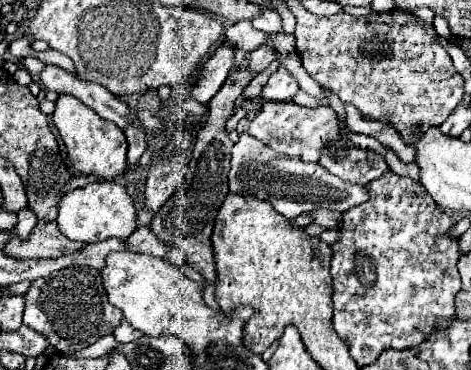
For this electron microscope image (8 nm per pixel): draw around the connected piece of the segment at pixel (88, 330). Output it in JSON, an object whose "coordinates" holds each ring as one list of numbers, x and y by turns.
{"coordinates":[[69,266,57,270,55,274,33,280,25,294,23,324,39,334,45,334,57,352,79,352,97,342,101,336,111,334,121,322,123,314,119,308,107,302,99,270,95,268]]}

